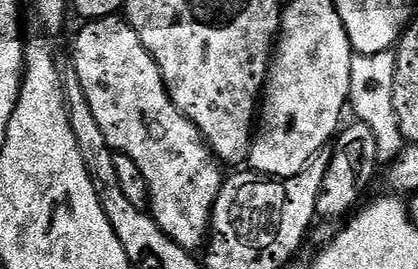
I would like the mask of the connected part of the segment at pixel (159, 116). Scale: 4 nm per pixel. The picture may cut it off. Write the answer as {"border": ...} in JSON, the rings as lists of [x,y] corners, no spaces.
{"border":[[[123,17],[94,19],[85,22],[83,26],[84,28],[77,33],[76,40],[72,43],[72,59],[70,59],[70,66],[78,73],[78,81],[82,85],[82,93],[86,93],[86,102],[90,104],[90,110],[94,113],[94,121],[98,121],[98,126],[102,128],[102,137],[106,137],[106,141],[112,146],[113,152],[130,157],[130,161],[134,161],[134,165],[138,165],[142,177],[146,177],[146,185],[148,186],[148,207],[150,208],[152,219],[160,226],[162,233],[166,233],[166,237],[170,237],[170,241],[182,245],[182,249],[193,253],[199,252],[201,248],[205,246],[208,232],[212,226],[214,201],[218,201],[218,193],[222,189],[226,178],[225,172],[220,172],[220,170],[222,170],[221,164],[214,158],[212,150],[208,148],[208,143],[202,137],[202,133],[199,129],[176,108],[174,101],[170,101],[168,90],[162,81],[162,73],[160,72],[159,65],[154,61],[154,57],[150,57],[146,45],[142,45],[138,33],[134,33],[134,29],[128,24],[128,20]]]}

